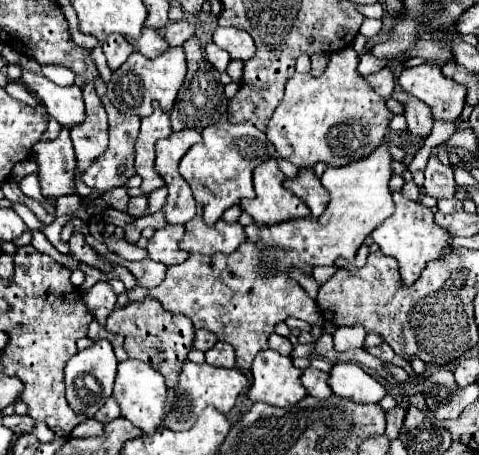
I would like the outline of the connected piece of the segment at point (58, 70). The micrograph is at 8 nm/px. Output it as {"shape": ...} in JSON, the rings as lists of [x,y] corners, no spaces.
{"shape":[[[40,65],[40,69],[42,69],[42,73],[46,77],[50,77],[58,85],[72,85],[74,77],[76,77],[70,69],[60,67],[60,65]]]}

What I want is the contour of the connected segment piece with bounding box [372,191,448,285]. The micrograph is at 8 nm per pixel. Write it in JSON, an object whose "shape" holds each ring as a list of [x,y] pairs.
{"shape":[[[396,191],[394,203],[396,203],[396,211],[378,229],[374,229],[372,239],[384,255],[390,255],[398,261],[402,281],[406,285],[412,285],[420,277],[422,269],[426,267],[426,261],[438,259],[448,249],[448,243],[446,243],[448,233],[434,223],[434,213],[426,209],[420,201],[410,201],[400,191]]]}

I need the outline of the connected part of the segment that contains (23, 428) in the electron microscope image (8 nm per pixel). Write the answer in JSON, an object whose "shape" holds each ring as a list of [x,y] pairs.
{"shape":[[[4,415],[4,425],[8,429],[12,429],[16,435],[24,435],[30,433],[34,429],[34,419],[28,415]]]}

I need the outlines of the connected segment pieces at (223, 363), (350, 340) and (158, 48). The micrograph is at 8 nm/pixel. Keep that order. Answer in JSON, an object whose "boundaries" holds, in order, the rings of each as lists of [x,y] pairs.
{"boundaries":[[[[218,341],[212,349],[206,351],[206,363],[216,367],[236,367],[236,351],[232,345]]],[[[360,325],[338,327],[334,331],[334,349],[336,351],[346,351],[346,349],[362,347],[364,345],[364,337],[366,337],[366,331]]],[[[142,27],[142,35],[138,39],[132,39],[132,37],[126,37],[126,41],[136,49],[140,51],[144,57],[158,57],[158,53],[164,53],[164,49],[168,47],[166,39],[150,29],[150,27]]]]}

